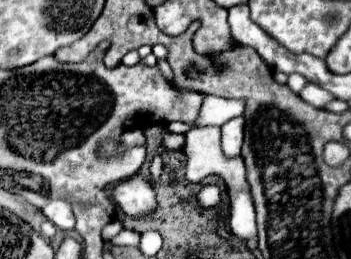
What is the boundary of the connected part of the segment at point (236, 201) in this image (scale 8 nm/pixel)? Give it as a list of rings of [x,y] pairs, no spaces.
[[[238,192],[232,198],[232,216],[230,216],[230,230],[236,238],[248,242],[258,234],[256,218],[254,218],[254,204],[250,194]]]

